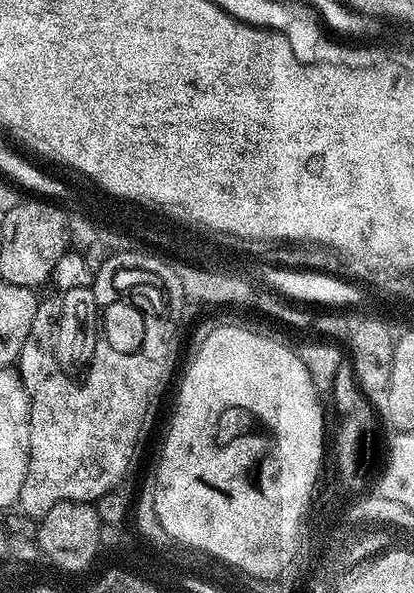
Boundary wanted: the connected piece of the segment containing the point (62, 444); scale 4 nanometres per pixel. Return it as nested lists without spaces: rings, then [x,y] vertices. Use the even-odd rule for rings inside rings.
[[[30,341],[28,344],[26,344],[26,347],[23,349],[22,352],[20,352],[18,360],[16,362],[16,370],[18,374],[22,376],[22,384],[24,385],[24,389],[30,395],[30,460],[28,461],[28,473],[24,477],[24,489],[20,489],[20,497],[18,498],[17,506],[19,508],[22,507],[23,513],[26,514],[28,518],[33,519],[33,521],[39,521],[44,516],[46,516],[46,514],[48,513],[48,509],[52,509],[52,505],[56,505],[60,501],[76,501],[77,503],[88,503],[88,502],[95,501],[101,498],[101,496],[104,494],[113,492],[115,488],[119,486],[117,485],[117,483],[120,482],[121,479],[125,477],[126,470],[128,470],[130,467],[130,458],[132,458],[134,455],[134,446],[136,446],[138,443],[138,434],[140,434],[142,431],[142,422],[145,421],[146,410],[148,410],[150,407],[150,394],[152,394],[153,391],[156,390],[157,387],[161,385],[162,378],[164,378],[165,375],[169,373],[171,356],[169,354],[163,353],[155,349],[155,350],[149,351],[148,353],[139,353],[139,354],[130,355],[129,357],[124,357],[120,354],[108,353],[107,350],[98,347],[96,354],[94,355],[92,362],[89,364],[89,367],[88,367],[88,372],[90,371],[90,376],[87,377],[86,383],[78,384],[78,383],[69,383],[69,381],[66,380],[69,378],[67,378],[67,376],[64,374],[61,368],[58,367],[58,364],[55,363],[54,359],[48,357],[47,352],[45,355],[45,353],[42,352],[41,349],[38,348],[35,343],[36,342],[34,341]]]

